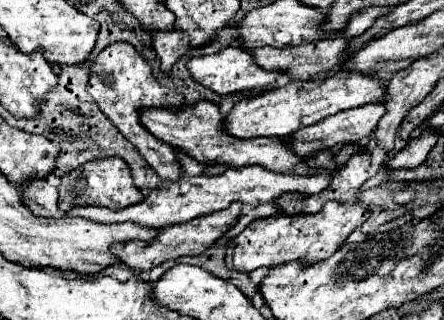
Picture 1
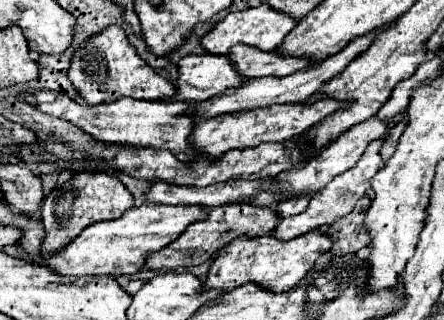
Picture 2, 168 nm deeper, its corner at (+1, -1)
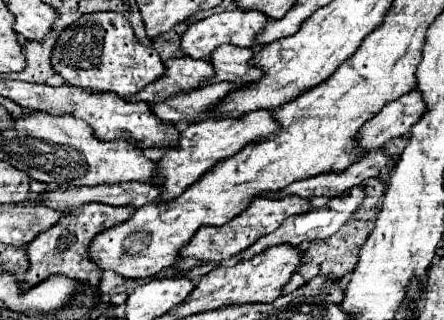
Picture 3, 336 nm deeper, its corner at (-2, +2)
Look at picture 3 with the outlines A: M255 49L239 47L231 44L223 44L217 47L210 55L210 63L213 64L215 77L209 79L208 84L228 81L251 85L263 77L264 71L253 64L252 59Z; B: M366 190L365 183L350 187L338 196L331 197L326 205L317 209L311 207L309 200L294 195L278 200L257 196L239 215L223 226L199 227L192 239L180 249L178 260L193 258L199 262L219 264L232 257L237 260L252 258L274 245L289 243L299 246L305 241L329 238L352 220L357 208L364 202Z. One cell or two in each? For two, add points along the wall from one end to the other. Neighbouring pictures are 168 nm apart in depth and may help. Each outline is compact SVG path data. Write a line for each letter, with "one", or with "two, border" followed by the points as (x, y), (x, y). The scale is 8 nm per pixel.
A: one
B: two, border (311, 208), (294, 216), (289, 216), (276, 229), (263, 234), (236, 257)

